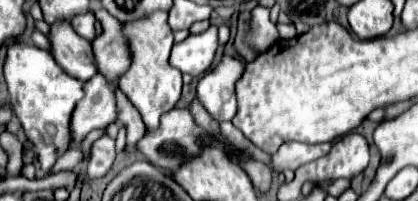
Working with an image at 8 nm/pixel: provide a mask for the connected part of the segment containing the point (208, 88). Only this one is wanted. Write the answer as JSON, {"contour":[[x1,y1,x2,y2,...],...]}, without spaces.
{"contour":[[224,55,222,61,216,65,216,69,206,73,198,81,196,99,218,123,230,121,236,115,234,83,242,77,242,73,244,63,236,57]]}

